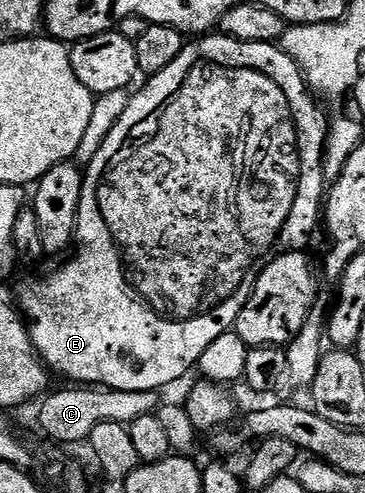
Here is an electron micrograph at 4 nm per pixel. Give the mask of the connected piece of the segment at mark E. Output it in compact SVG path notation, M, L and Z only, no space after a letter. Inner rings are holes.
M199 54L199 58L195 58L195 66L191 66L191 70L187 70L187 74L183 74L183 82L179 82L179 86L175 86L175 94L171 94L171 98L167 98L167 102L163 102L163 106L159 106L159 114L127 114L121 112L121 120L117 120L113 132L109 132L109 136L105 136L105 144L101 144L97 156L93 156L93 160L86 163L85 166L83 191L81 192L81 204L79 205L79 219L75 225L75 236L73 239L74 245L76 247L79 245L79 255L76 258L69 259L60 270L53 271L48 278L35 278L32 282L25 283L19 290L17 306L25 319L26 325L29 327L31 343L35 345L35 351L39 353L40 358L54 373L56 370L57 373L64 374L67 378L72 378L75 381L72 383L90 384L92 387L106 388L111 391L162 391L170 382L175 382L178 378L185 377L190 370L194 371L199 358L205 352L205 348L209 348L209 344L213 344L213 340L217 340L217 336L228 333L234 327L241 308L245 308L245 304L251 295L251 289L255 287L255 281L259 279L259 273L278 254L285 254L289 250L302 251L304 249L303 245L310 240L311 233L315 230L315 225L320 225L321 207L325 201L323 152L326 140L327 130L325 129L324 107L321 105L320 99L313 93L311 87L303 81L303 74L300 71L297 71L295 74L279 74L279 82L275 82L275 78L271 78L271 74L267 74L267 70L259 70L259 66L227 66L227 62L211 62L211 58L203 58L203 54ZM287 82L295 82L295 90L287 90Z

